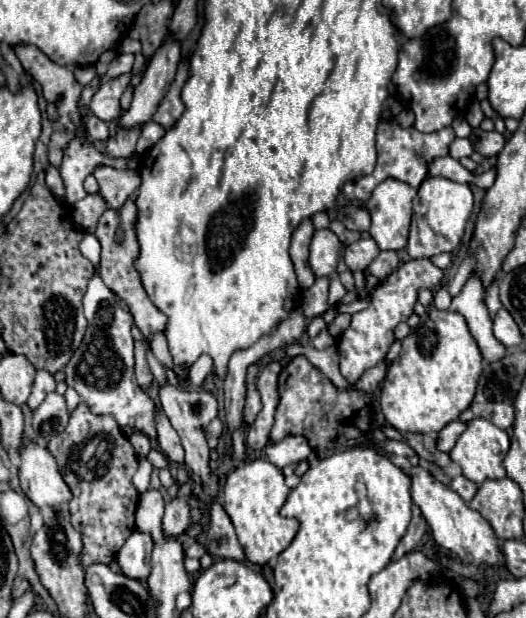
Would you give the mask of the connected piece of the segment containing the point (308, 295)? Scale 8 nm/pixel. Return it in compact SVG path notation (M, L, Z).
M319 277L313 287L301 291L301 311L307 319L323 315L329 309L327 291L329 291L329 277Z

